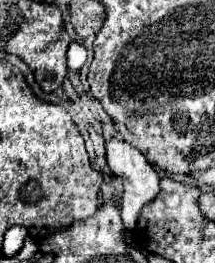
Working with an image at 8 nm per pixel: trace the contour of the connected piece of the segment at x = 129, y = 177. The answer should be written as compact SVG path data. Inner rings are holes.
M117 137L109 139L105 143L105 149L107 149L107 163L109 163L113 175L123 177L123 181L125 181L125 191L121 195L121 215L123 215L123 223L125 223L127 229L135 229L137 217L139 217L143 205L147 205L159 193L159 175L157 175L155 167L143 157L143 153L137 151L135 147L131 147L129 143L125 143L123 139L117 139Z

